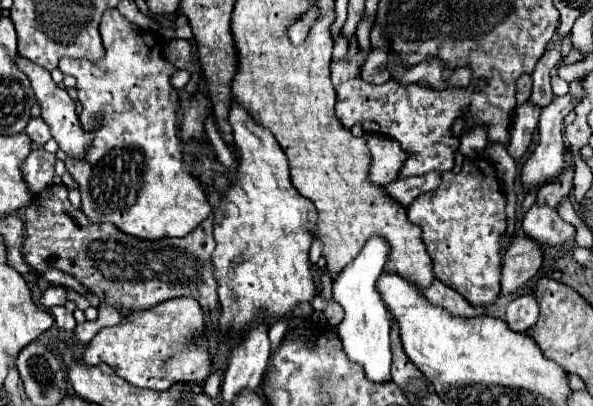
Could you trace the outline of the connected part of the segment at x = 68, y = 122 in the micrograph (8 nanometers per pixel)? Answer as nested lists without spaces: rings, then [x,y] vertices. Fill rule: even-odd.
[[[18,56],[18,58],[16,58],[16,66],[18,66],[22,72],[26,72],[28,80],[30,80],[30,84],[32,84],[32,88],[34,88],[36,102],[38,102],[38,106],[40,106],[40,118],[42,118],[44,122],[48,122],[48,128],[50,128],[50,132],[52,132],[52,138],[58,142],[58,146],[60,146],[68,156],[72,156],[72,158],[82,158],[82,156],[86,154],[88,146],[90,146],[92,132],[84,132],[84,130],[80,128],[80,120],[78,120],[76,112],[74,112],[74,102],[72,102],[72,98],[68,96],[68,92],[66,92],[64,88],[60,88],[58,84],[54,84],[52,76],[50,76],[44,68],[36,66],[34,62],[30,62],[30,60]]]

